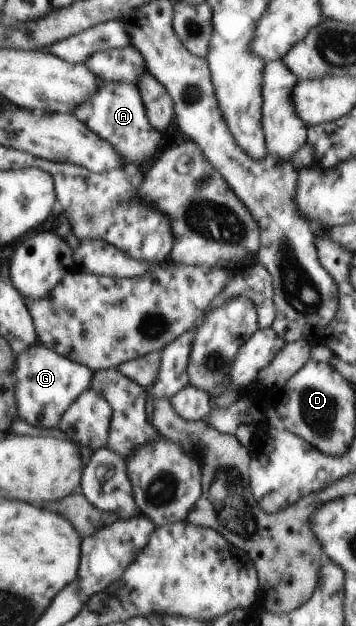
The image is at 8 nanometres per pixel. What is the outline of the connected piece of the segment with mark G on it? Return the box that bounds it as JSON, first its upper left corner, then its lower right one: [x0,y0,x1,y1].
[16,342,96,429]

